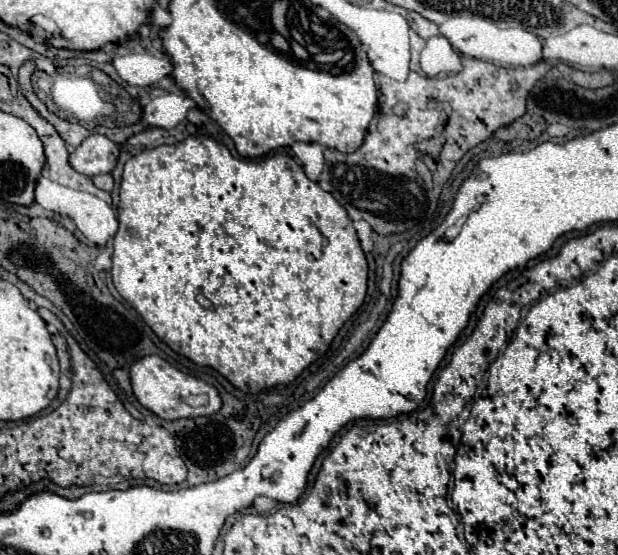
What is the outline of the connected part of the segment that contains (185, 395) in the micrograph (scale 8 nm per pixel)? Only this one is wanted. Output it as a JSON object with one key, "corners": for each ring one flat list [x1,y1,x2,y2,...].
{"corners":[[154,354,144,356,144,358,136,360,136,364,132,364,130,384,132,384,134,396,138,398,138,402,144,408,152,410,162,420,210,416,214,412,218,412,222,406,222,400,220,400,216,388,212,388,210,384,206,384,200,378,194,378,190,374,180,372,178,368,170,366,166,360,162,360,160,356,154,356]]}

